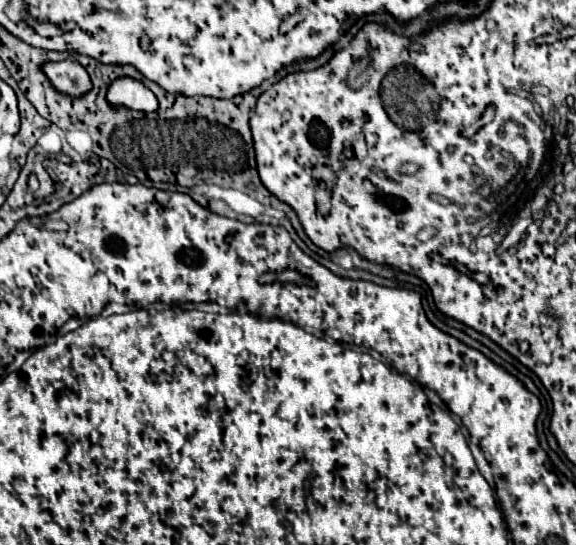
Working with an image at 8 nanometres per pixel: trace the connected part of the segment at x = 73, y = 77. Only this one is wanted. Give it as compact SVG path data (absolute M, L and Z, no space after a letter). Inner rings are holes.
M41 64L41 72L45 72L53 88L65 96L85 96L93 86L85 68L45 68L45 64Z

